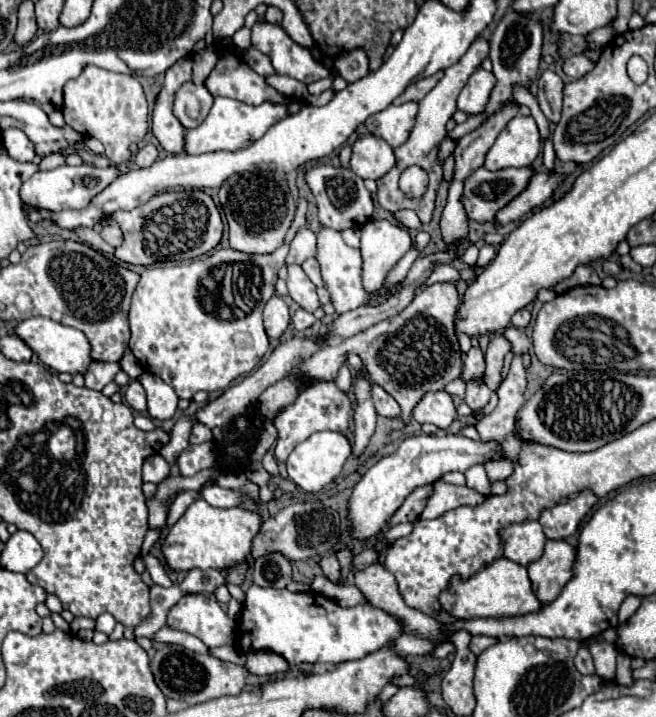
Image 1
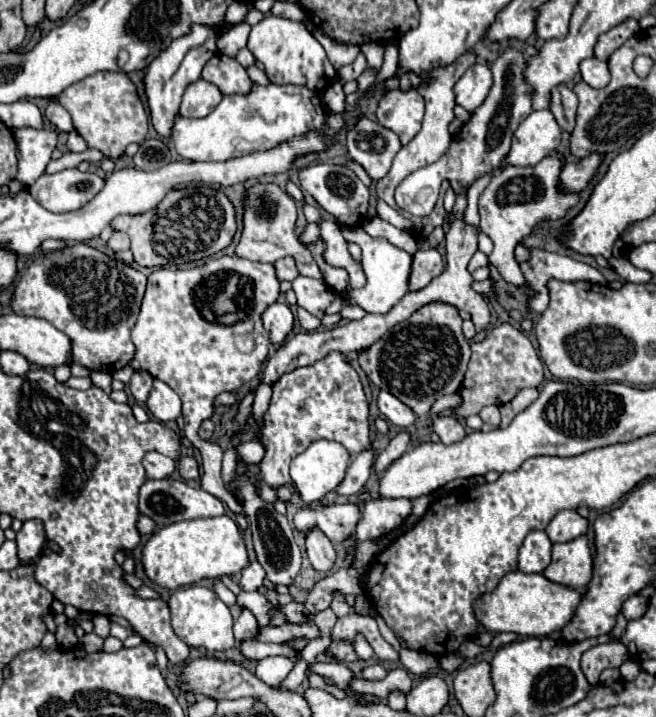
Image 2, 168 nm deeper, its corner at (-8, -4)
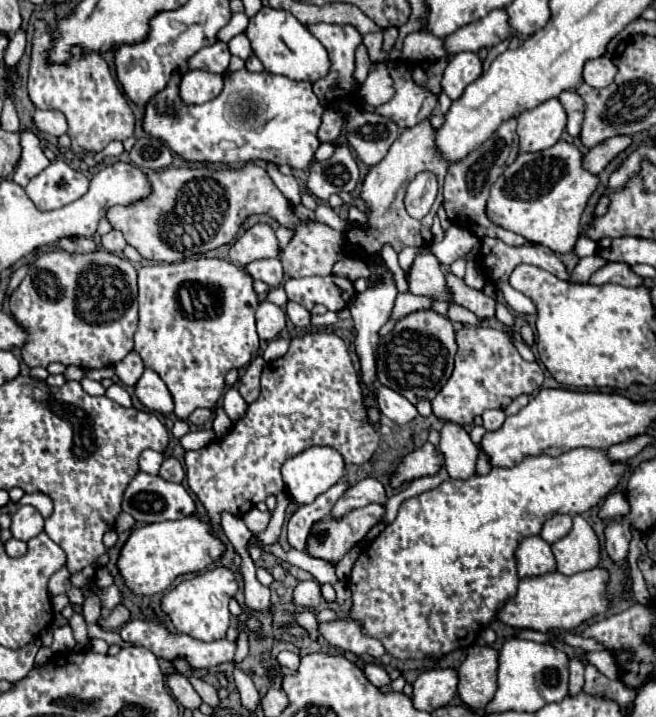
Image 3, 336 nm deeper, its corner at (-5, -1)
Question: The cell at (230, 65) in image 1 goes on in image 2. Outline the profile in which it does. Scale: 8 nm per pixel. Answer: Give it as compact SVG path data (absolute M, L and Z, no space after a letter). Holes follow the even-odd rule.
M216 54L208 60L202 70L202 78L216 84L222 94L248 94L254 86L246 68L224 54Z

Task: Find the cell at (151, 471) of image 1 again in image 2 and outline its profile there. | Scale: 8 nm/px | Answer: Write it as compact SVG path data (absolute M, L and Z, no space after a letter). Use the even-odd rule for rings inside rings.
M148 452L142 460L144 468L146 468L146 478L148 480L164 480L170 478L172 472L176 470L176 462L168 456L162 456L158 452Z

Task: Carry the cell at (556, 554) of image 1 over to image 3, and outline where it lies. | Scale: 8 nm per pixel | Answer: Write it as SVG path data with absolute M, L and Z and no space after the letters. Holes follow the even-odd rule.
M581 515L573 517L573 529L563 539L553 543L551 549L557 559L557 571L563 575L593 569L601 557L601 543L593 527Z

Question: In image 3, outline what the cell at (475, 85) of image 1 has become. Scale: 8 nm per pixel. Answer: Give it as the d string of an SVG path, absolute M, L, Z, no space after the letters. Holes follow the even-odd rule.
M469 51L457 53L449 59L449 63L443 71L441 87L451 99L457 99L457 97L461 97L463 89L469 83L473 83L481 73L483 73L481 59L475 53L469 53Z

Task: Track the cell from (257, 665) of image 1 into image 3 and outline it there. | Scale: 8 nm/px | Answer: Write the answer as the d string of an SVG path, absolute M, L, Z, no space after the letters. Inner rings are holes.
M281 651L277 655L277 663L281 667L287 667L287 669L297 669L299 667L299 655L291 653L291 651Z

